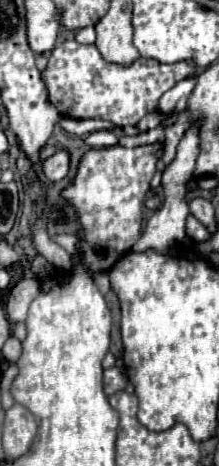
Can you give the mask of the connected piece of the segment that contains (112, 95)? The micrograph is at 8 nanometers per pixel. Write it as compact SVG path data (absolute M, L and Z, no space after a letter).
M65 40L61 48L51 52L51 58L41 72L51 104L61 116L75 120L109 120L115 126L135 126L145 114L153 112L159 98L179 80L195 72L193 62L161 64L153 58L139 58L129 66L105 62L97 48L83 46L75 40Z

